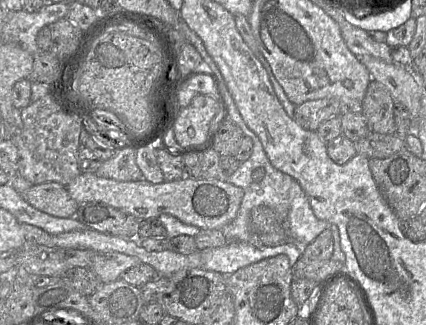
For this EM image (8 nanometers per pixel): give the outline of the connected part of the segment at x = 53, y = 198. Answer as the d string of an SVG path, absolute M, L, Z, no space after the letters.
M45 182L32 185L23 195L23 198L34 208L58 218L72 218L78 210L79 204L70 197L66 186L57 182Z

